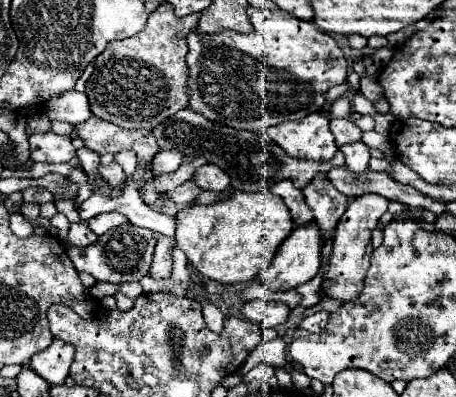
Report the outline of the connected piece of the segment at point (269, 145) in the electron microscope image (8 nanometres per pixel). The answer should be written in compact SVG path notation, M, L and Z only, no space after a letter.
M179 110L173 114L173 118L167 118L159 126L153 128L153 134L159 142L159 148L163 150L181 150L185 156L203 156L207 162L219 166L231 176L231 184L235 190L243 192L259 192L259 190L269 190L277 180L291 180L299 190L317 174L323 172L327 174L333 166L345 164L345 156L339 150L333 160L327 164L321 162L309 162L301 158L289 158L275 142L265 138L265 134L257 132L257 146L255 146L255 132L243 132L235 130L229 126L219 126L209 120L205 120L199 112L193 110Z

